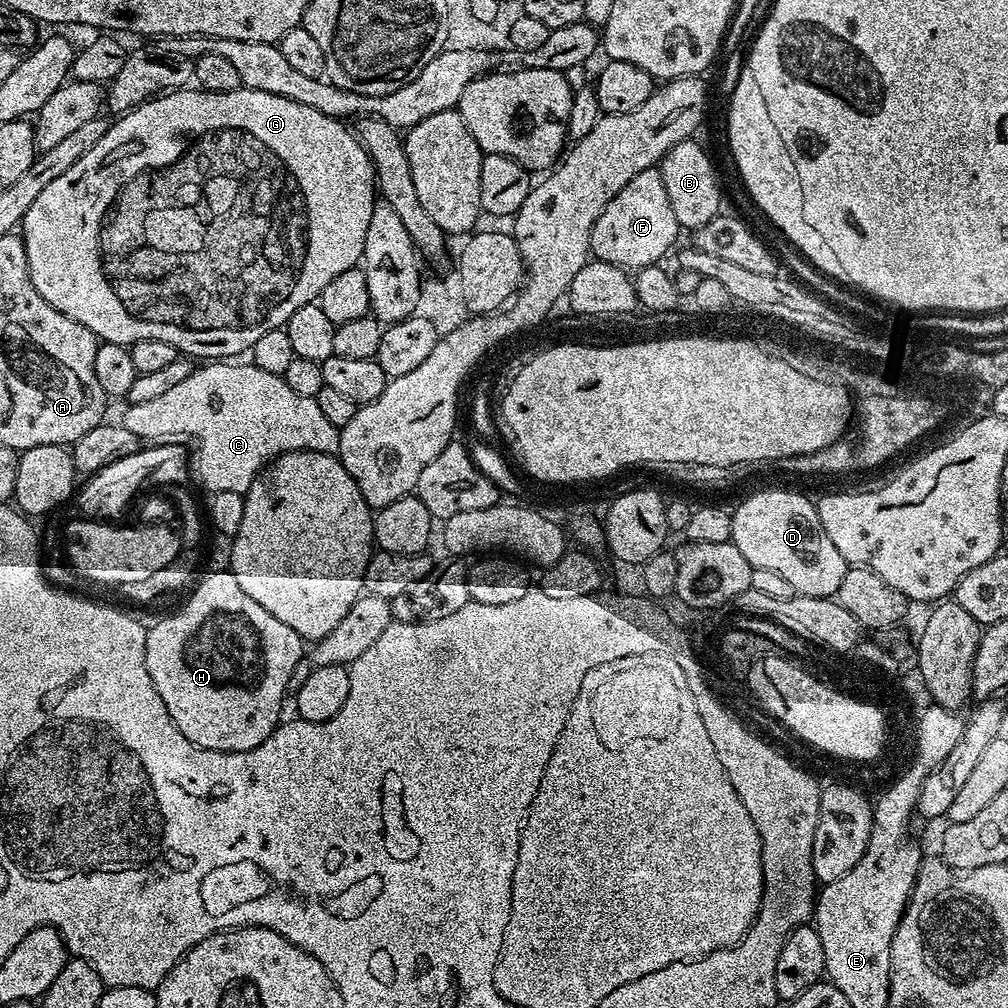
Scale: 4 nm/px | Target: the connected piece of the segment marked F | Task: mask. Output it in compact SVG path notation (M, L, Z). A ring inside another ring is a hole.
M659 167L647 168L642 174L634 174L634 178L618 190L606 210L598 214L598 222L594 222L592 231L591 255L625 270L645 268L660 264L663 256L672 247L677 247L676 235L681 232L674 210L670 210L670 198L666 198L666 185L662 183Z

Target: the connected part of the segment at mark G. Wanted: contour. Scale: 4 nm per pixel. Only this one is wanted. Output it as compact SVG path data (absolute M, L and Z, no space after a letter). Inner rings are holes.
M192 86L165 92L117 120L117 124L109 123L102 142L94 150L82 154L66 174L58 174L34 198L34 206L26 210L22 221L22 239L34 288L54 310L62 310L74 322L82 322L101 341L131 346L142 338L159 338L188 358L205 356L203 359L208 362L236 358L239 352L251 350L262 334L284 328L290 314L313 303L342 270L361 263L374 203L374 161L345 121L322 114L314 106L302 106L302 102L290 102L290 98L243 86L229 92L206 92Z

